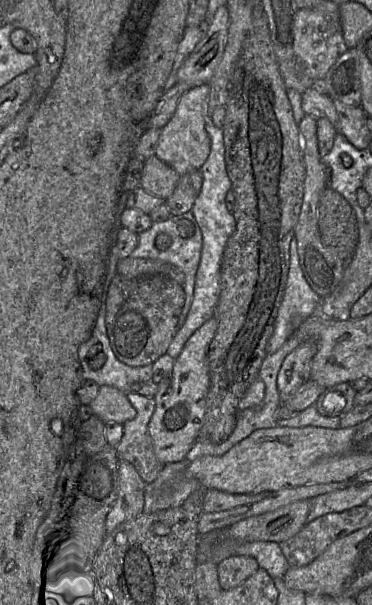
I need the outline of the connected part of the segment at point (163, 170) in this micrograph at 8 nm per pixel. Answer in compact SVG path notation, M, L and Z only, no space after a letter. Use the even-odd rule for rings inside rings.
M153 155L145 161L140 187L167 200L174 192L180 176L174 168Z

